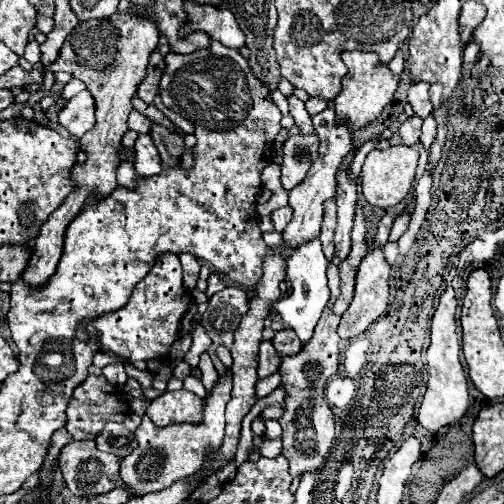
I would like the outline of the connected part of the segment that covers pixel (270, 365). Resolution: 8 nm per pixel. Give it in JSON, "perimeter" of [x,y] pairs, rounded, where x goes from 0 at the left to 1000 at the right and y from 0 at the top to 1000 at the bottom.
{"perimeter":[[[536,677],[516,681],[516,700],[512,700],[512,740],[516,752],[536,748],[536,740],[548,740],[556,724],[556,708],[548,708],[548,692],[540,688]]]}

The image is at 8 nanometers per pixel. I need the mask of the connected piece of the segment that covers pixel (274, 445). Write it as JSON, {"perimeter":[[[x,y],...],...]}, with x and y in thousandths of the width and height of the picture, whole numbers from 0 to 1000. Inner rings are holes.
{"perimeter":[[[548,871],[548,875],[524,875],[520,879],[520,887],[516,887],[516,899],[524,903],[524,907],[548,907],[552,899],[560,895],[560,875],[556,871]]]}

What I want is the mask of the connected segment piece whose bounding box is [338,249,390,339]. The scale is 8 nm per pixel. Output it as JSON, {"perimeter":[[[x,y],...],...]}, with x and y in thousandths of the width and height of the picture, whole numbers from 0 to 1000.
{"perimeter":[[[758,494],[734,498],[722,510],[722,518],[714,522],[714,534],[710,534],[710,546],[706,546],[702,593],[698,593],[694,609],[687,613],[687,621],[679,625],[675,645],[671,645],[671,665],[679,673],[698,673],[710,661],[718,661],[770,609],[770,546],[774,546],[774,522],[766,518],[762,498]]]}

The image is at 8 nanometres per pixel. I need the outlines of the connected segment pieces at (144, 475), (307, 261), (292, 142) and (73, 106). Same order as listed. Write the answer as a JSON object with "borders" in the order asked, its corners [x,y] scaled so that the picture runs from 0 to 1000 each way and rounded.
{"borders":[[[[448,732],[448,740],[433,748],[421,776],[405,788],[397,839],[349,839],[333,847],[306,847],[306,839],[286,823],[282,843],[266,859],[274,887],[258,903],[250,903],[238,923],[238,946],[246,962],[258,966],[270,982],[290,982],[345,962],[349,954],[357,954],[357,946],[393,938],[405,923],[405,907],[413,907],[421,891],[437,887],[437,875],[444,871],[444,808],[452,800],[456,776],[460,732]]],[[[627,470],[627,478],[611,478],[611,486],[591,486],[587,494],[579,494],[579,490],[563,494],[563,522],[567,522],[567,550],[563,554],[579,562],[579,581],[571,589],[540,601],[540,609],[548,609],[544,617],[560,629],[560,637],[579,657],[587,657],[591,673],[599,681],[607,681],[619,669],[619,657],[623,657],[623,649],[639,625],[639,613],[655,597],[651,554],[647,554],[651,518],[639,502],[635,474]]],[[[579,268],[563,284],[563,323],[560,323],[560,371],[575,379],[611,347],[619,319],[631,312],[635,276],[619,268]]],[[[175,177],[159,181],[151,192],[131,200],[115,232],[119,248],[127,248],[147,272],[159,276],[190,244],[190,208],[183,200],[183,185],[175,185]]]]}

